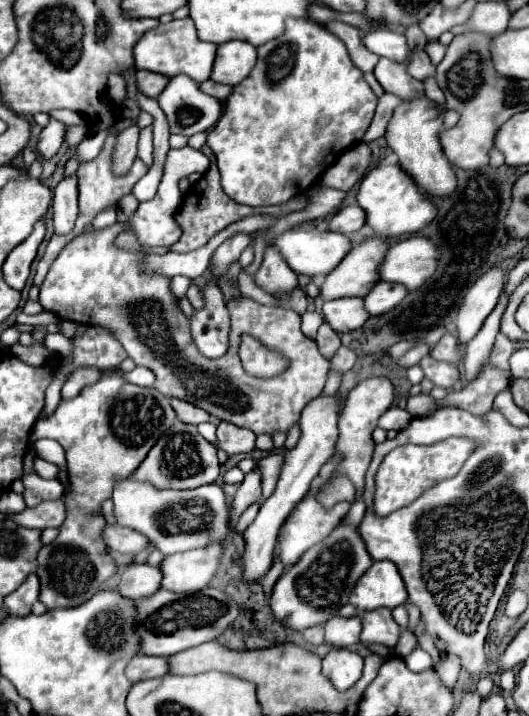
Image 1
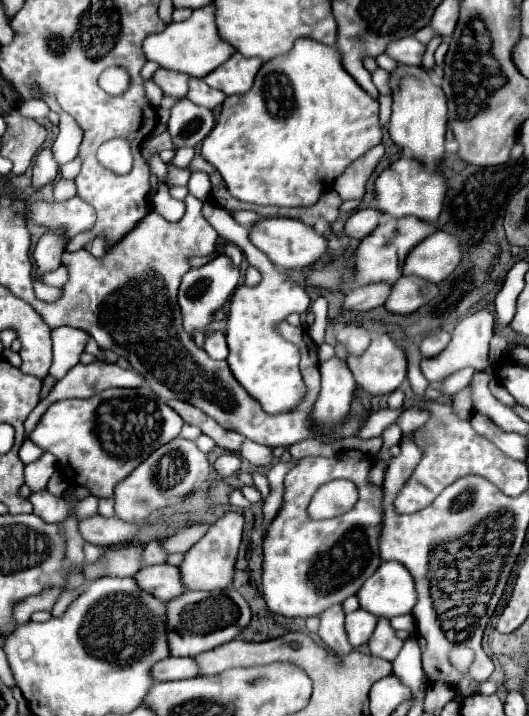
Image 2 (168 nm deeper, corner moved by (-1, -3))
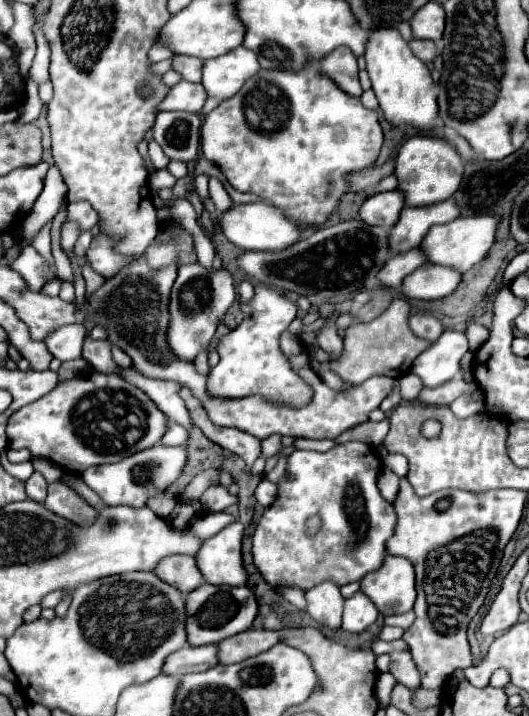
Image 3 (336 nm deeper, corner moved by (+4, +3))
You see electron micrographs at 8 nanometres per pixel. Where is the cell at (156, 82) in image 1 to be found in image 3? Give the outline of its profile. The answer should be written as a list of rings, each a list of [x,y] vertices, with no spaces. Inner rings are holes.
[[[178,56],[174,58],[174,64],[172,68],[176,72],[180,72],[184,76],[184,80],[188,82],[200,82],[202,74],[200,74],[200,66],[204,64],[204,60],[200,58],[188,58],[188,56]]]

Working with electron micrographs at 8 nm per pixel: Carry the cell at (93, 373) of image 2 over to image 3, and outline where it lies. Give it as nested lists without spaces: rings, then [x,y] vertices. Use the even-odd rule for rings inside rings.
[[[78,358],[78,360],[70,360],[70,362],[64,362],[58,370],[60,374],[60,380],[68,380],[68,378],[74,378],[74,376],[80,376],[80,374],[90,374],[92,368],[88,366],[86,360]]]

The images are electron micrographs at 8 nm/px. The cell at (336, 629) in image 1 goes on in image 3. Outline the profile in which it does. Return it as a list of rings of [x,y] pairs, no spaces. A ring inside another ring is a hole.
[[[358,590],[352,598],[344,602],[344,614],[342,614],[342,628],[348,632],[362,632],[366,630],[378,616],[376,606],[372,600]]]

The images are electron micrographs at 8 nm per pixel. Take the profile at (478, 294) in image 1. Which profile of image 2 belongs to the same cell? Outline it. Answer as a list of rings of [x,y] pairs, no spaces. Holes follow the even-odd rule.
[[[487,308],[475,310],[473,314],[465,316],[453,330],[449,346],[435,358],[425,358],[421,360],[421,372],[429,382],[441,382],[445,376],[471,366],[475,370],[485,370],[487,368],[487,352],[489,352],[489,340],[493,336],[493,314]]]

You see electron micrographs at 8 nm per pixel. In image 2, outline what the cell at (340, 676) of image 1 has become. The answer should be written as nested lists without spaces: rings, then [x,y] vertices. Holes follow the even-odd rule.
[[[341,604],[331,606],[331,608],[325,610],[319,618],[321,618],[321,628],[319,628],[321,640],[335,652],[335,656],[339,656],[339,658],[347,656],[353,648],[351,648],[351,644],[349,644],[349,640],[347,640],[345,628],[343,628],[345,614],[343,614]]]

